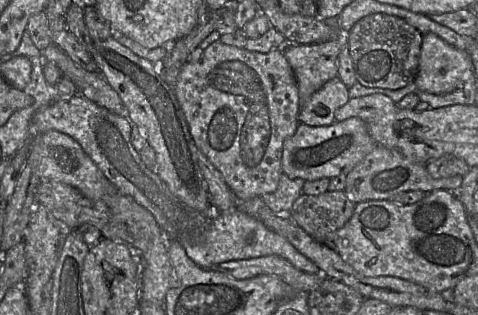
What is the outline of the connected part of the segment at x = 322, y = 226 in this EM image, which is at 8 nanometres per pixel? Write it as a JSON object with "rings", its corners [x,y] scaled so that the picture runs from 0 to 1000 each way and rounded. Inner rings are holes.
{"rings":[[[682,606],[653,622],[632,613],[607,689],[661,765],[697,778],[703,740],[730,702],[745,644],[718,606]]]}

